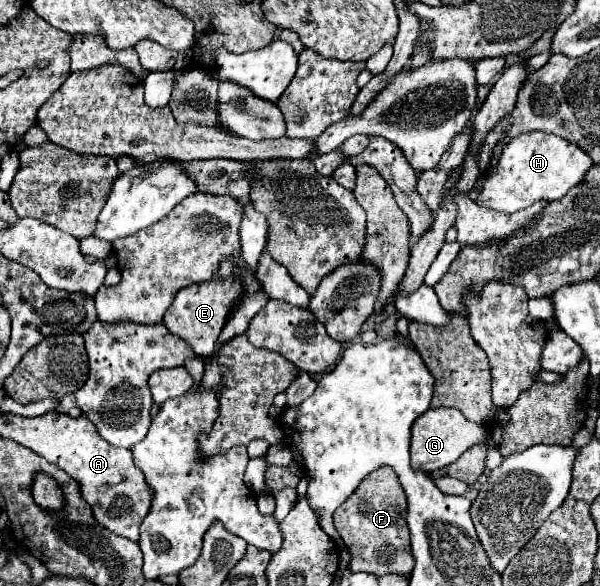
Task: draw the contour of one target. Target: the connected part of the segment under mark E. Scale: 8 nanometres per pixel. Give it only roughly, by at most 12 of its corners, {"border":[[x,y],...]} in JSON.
{"border":[[233,258],[185,286],[163,316],[195,356],[213,354],[243,298]]}

